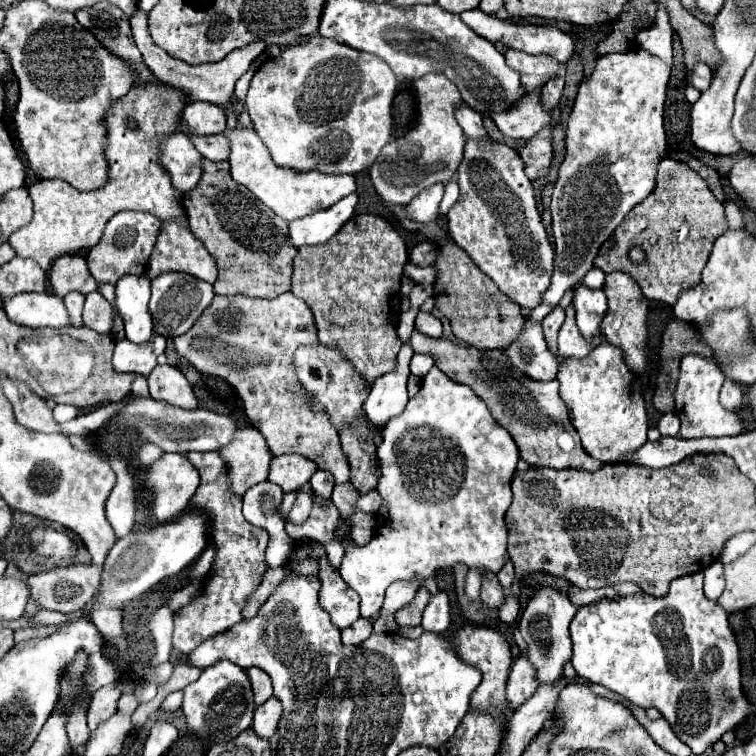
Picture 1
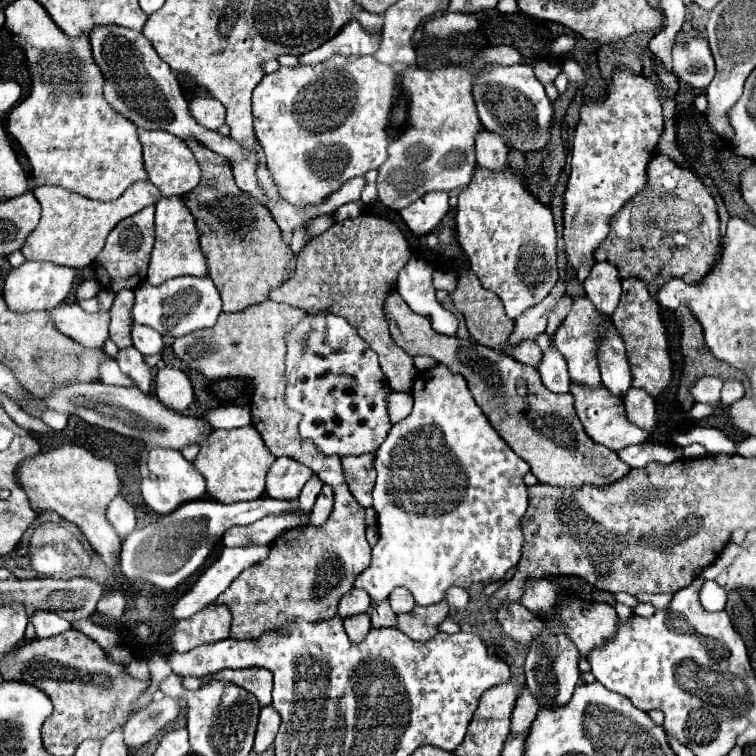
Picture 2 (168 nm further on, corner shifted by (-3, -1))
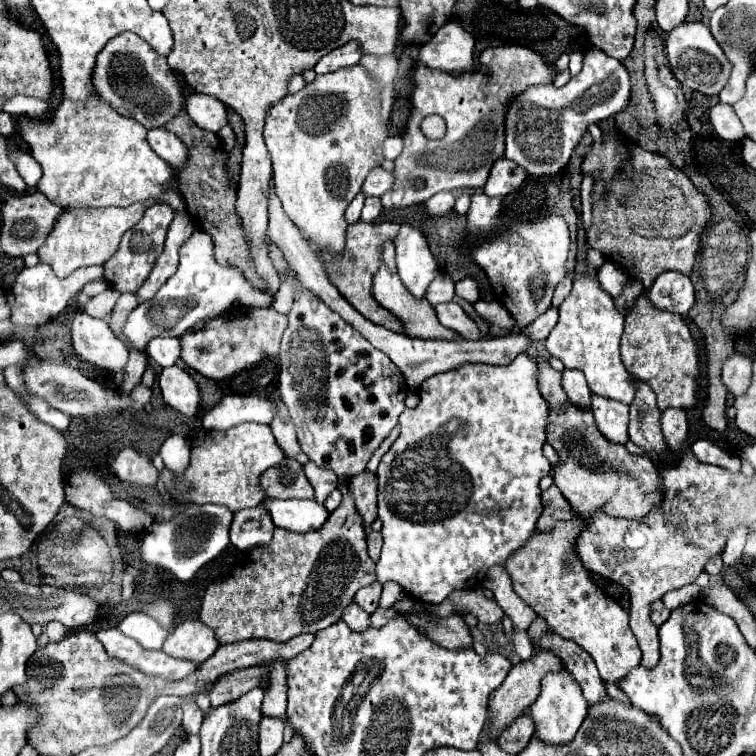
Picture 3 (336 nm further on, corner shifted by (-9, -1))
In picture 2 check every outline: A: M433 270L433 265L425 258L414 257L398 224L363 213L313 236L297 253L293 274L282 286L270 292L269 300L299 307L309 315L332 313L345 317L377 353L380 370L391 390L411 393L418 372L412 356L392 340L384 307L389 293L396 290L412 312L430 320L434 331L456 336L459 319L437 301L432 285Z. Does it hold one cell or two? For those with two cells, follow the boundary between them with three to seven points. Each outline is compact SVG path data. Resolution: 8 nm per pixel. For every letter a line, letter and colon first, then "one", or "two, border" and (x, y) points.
A: two, border (413, 257), (399, 271), (395, 282), (395, 289)

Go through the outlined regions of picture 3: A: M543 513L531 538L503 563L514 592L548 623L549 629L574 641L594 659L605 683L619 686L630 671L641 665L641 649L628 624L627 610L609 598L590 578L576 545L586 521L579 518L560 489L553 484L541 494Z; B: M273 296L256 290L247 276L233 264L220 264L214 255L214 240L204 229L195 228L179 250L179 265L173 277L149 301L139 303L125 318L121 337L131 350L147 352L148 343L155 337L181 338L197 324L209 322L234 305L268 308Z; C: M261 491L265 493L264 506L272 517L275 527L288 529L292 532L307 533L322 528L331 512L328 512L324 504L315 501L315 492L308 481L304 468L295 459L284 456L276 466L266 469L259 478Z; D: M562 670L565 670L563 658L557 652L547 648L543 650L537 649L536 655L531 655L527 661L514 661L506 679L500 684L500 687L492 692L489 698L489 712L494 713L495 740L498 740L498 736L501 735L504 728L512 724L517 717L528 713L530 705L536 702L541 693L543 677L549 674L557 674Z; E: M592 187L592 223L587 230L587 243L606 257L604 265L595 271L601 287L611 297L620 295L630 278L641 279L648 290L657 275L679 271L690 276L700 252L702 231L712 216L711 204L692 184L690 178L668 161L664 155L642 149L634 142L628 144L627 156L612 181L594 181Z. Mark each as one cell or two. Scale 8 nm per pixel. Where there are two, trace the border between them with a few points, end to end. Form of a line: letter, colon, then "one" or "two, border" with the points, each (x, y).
A: two, border (578, 518), (559, 519), (546, 531), (535, 530)
B: one
C: two, border (265, 498), (290, 498), (314, 499)
D: one
E: two, border (606, 261), (610, 260), (616, 263), (631, 277)

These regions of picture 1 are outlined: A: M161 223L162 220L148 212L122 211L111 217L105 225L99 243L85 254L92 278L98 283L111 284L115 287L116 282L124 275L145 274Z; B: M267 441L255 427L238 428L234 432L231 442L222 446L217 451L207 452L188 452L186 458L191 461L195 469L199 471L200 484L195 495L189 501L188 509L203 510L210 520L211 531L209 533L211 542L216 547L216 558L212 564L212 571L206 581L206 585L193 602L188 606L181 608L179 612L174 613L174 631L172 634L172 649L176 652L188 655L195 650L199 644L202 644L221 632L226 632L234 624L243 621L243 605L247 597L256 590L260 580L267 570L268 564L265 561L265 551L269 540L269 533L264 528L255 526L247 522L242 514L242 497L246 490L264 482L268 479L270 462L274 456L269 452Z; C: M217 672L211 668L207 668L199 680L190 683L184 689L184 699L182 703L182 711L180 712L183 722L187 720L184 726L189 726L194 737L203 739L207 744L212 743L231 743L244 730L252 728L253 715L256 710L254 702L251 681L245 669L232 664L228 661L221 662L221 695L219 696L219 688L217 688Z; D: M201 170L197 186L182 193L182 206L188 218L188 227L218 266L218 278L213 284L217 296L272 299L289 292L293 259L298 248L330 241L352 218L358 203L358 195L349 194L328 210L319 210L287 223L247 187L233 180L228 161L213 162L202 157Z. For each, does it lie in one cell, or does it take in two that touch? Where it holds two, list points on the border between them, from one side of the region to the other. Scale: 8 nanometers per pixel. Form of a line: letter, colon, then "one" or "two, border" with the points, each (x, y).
A: one
B: two, border (216, 451), (225, 466), (230, 489), (241, 497)
C: one
D: two, border (289, 223), (288, 239), (297, 249)

